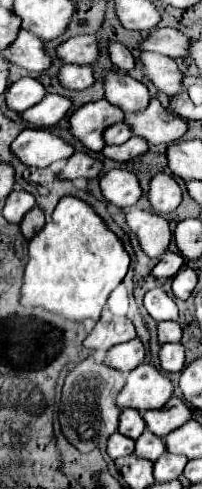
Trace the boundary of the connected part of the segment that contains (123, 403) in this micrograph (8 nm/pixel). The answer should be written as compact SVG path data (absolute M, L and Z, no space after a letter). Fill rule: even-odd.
M139 364L131 370L127 384L117 394L119 408L135 408L141 414L153 408L161 408L173 394L173 382L165 378L153 364Z

